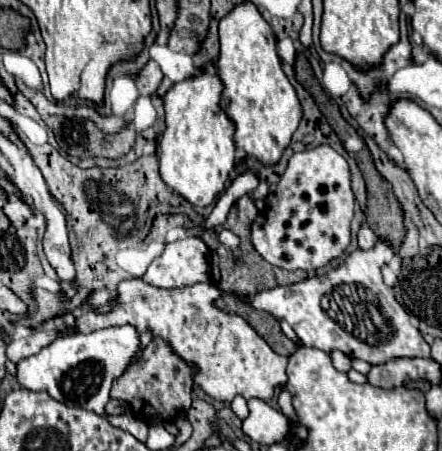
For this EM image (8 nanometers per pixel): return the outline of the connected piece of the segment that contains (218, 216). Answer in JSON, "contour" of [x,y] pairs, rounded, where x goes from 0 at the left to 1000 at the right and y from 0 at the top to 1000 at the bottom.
{"contour":[[[559,379],[559,384],[541,388],[541,392],[523,406],[523,415],[518,415],[518,419],[495,437],[495,446],[486,450],[486,463],[482,463],[482,472],[473,477],[473,486],[468,486],[468,494],[464,494],[468,508],[482,508],[482,503],[500,499],[500,494],[514,486],[514,472],[518,472],[523,455],[527,455],[541,437],[568,428],[581,410],[586,410],[586,397],[581,397],[577,384]]]}

